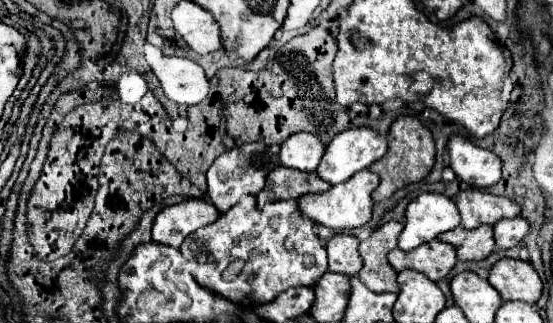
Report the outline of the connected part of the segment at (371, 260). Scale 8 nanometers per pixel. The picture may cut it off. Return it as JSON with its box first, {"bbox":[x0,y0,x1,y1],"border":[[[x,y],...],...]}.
{"bbox":[359,220,403,292],"border":[[[391,220],[381,228],[377,228],[359,246],[359,254],[363,258],[363,268],[359,272],[359,278],[373,292],[399,292],[397,272],[387,262],[387,252],[397,246],[397,238],[401,230],[403,224]]]}

